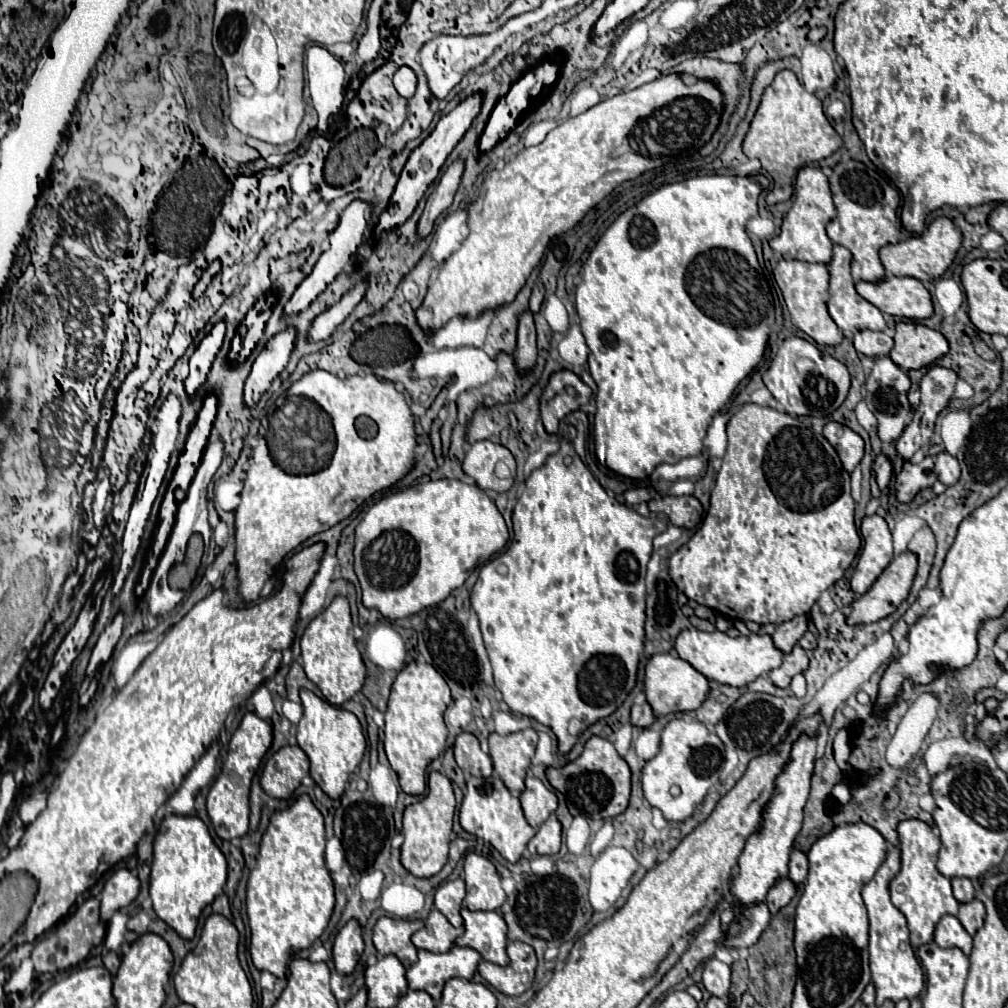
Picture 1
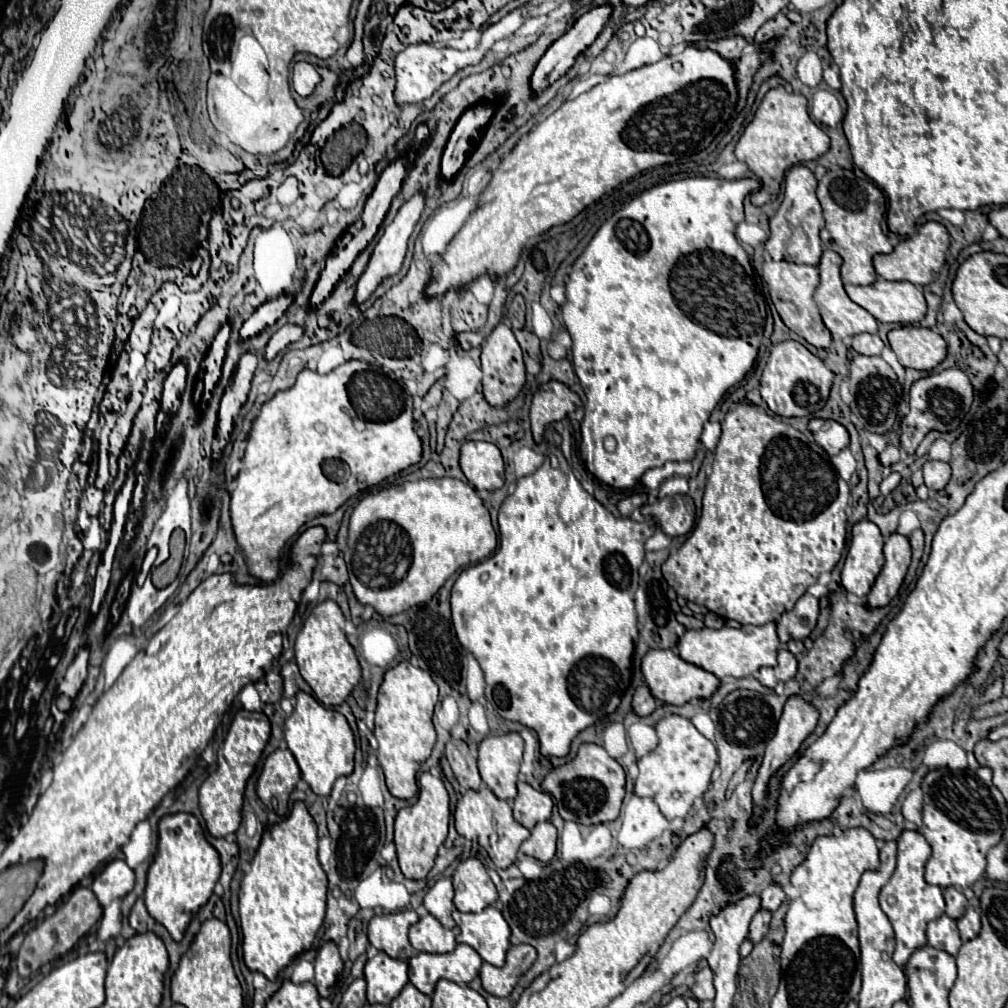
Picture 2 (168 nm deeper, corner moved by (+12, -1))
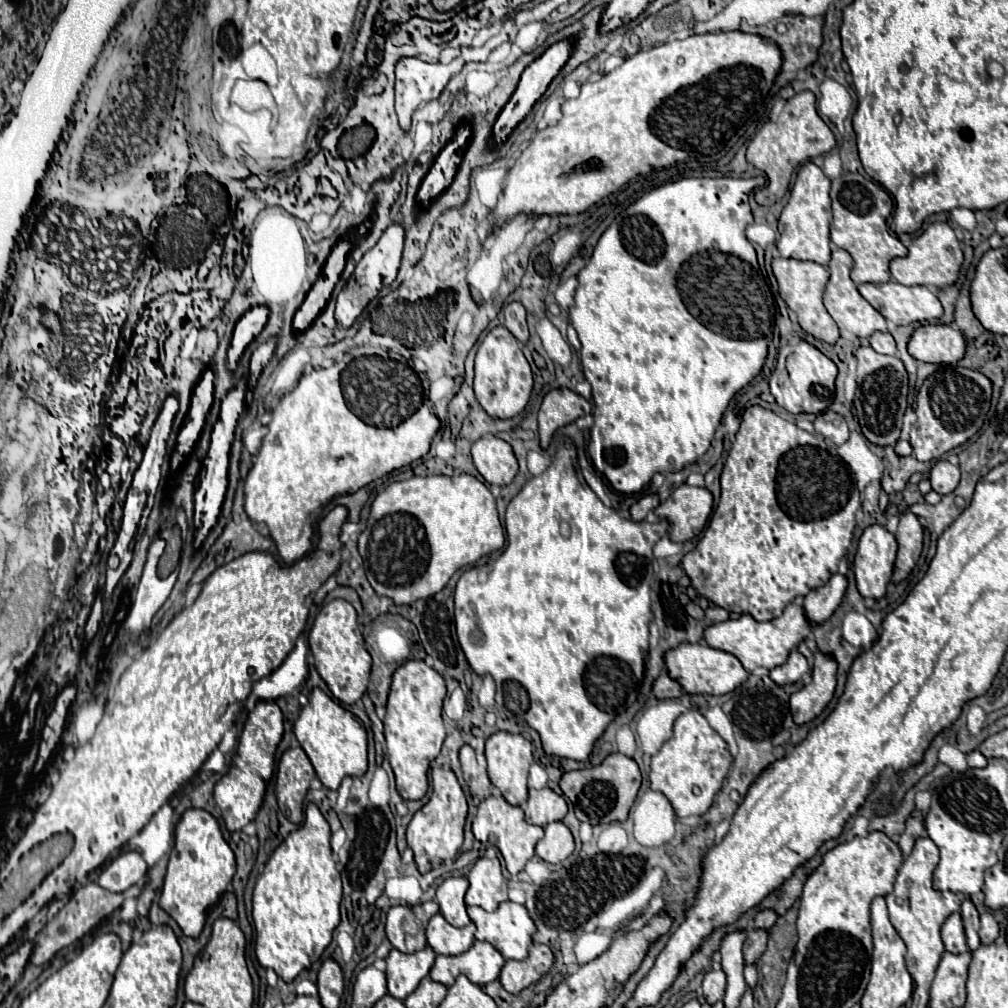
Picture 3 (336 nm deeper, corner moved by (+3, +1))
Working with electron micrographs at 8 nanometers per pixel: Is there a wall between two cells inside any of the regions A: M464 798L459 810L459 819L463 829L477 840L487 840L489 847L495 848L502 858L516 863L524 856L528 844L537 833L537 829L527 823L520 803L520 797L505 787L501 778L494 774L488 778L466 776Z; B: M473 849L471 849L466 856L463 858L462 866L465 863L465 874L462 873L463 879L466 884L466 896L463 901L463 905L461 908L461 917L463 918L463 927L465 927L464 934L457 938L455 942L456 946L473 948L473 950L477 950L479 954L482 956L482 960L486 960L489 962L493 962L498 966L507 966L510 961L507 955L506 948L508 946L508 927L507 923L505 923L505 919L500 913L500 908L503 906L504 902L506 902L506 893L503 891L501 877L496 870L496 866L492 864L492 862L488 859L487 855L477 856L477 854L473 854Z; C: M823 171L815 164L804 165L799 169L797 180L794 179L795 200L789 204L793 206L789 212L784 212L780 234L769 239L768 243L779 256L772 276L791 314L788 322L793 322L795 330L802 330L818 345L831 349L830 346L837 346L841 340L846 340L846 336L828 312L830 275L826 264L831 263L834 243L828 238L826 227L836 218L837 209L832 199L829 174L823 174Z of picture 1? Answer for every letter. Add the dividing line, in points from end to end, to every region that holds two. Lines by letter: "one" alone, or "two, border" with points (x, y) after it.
A: one
B: two, border (462, 907), (465, 906), (472, 910), (499, 911)
C: two, border (779, 258), (799, 259), (825, 264)

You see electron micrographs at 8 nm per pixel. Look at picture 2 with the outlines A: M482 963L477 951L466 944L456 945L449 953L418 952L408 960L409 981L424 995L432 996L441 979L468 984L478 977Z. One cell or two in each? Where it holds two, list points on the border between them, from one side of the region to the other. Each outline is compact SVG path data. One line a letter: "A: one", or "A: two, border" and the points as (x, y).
A: one

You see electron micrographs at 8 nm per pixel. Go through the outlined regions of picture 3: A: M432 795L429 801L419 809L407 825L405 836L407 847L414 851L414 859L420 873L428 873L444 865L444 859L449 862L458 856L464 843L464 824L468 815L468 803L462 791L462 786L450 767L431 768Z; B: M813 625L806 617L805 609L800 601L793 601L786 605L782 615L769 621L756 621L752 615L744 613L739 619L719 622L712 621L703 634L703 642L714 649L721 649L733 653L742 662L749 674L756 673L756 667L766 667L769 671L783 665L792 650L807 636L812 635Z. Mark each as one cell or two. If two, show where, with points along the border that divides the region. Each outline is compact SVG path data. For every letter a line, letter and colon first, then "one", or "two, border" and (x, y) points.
A: one
B: one

